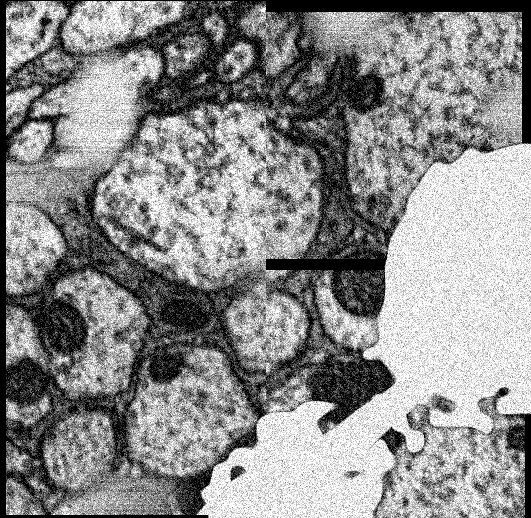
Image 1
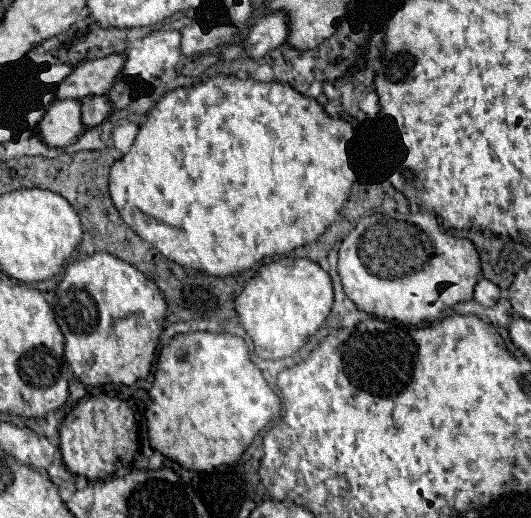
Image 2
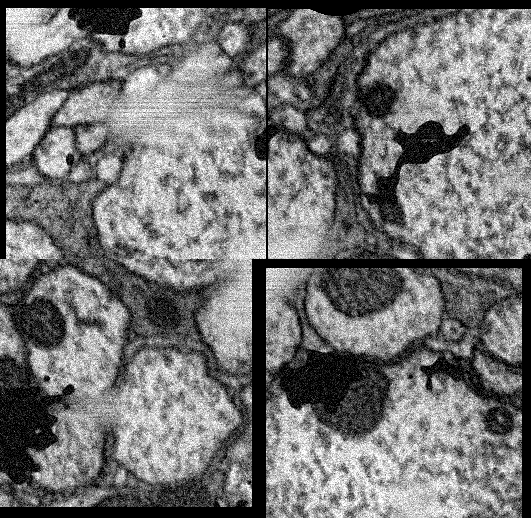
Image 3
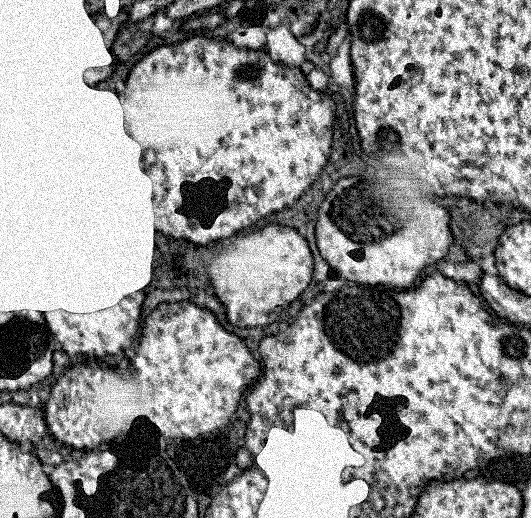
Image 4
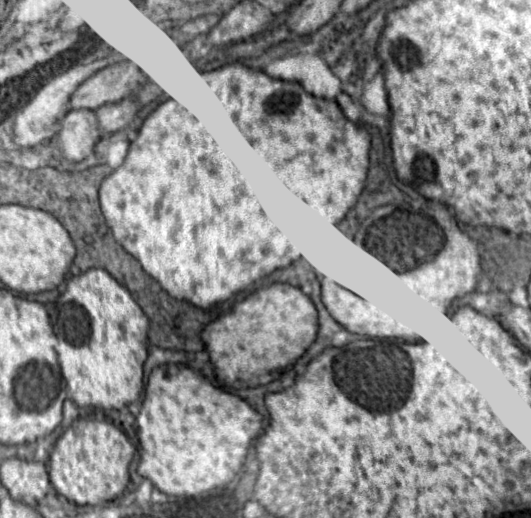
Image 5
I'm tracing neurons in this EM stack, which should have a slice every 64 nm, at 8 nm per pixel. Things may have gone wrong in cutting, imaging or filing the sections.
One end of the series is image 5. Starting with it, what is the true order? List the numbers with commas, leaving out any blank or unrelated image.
5, 4, 3, 2, 1

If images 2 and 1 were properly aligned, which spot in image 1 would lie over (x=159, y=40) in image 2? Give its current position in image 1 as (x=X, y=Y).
(x=143, y=58)

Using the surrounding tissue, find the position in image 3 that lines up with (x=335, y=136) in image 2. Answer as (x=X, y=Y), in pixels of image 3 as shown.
(x=318, y=171)

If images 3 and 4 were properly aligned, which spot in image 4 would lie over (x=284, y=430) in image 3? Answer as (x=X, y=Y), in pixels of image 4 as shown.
(x=299, y=360)

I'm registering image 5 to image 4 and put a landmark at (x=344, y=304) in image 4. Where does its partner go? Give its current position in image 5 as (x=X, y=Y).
(x=355, y=357)

